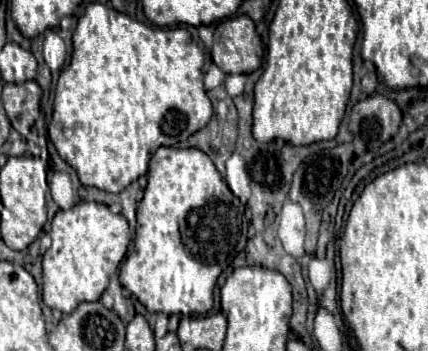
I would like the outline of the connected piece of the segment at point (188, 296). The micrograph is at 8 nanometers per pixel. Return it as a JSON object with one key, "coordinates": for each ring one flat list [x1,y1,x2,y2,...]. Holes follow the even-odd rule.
{"coordinates":[[158,148,148,164,148,186,144,190,144,198,136,210,136,238,134,238,134,254,126,258,120,266,120,284,136,296,136,300,148,312,162,314,182,314,196,316,212,310,212,294,220,272,226,266,228,252,234,248,238,240,238,208,234,206,234,194,228,184,222,180,220,172,212,164,212,160,196,148,180,150,180,148],[190,220,190,230,184,224,184,234,190,234,190,250,186,250,180,224]]}

